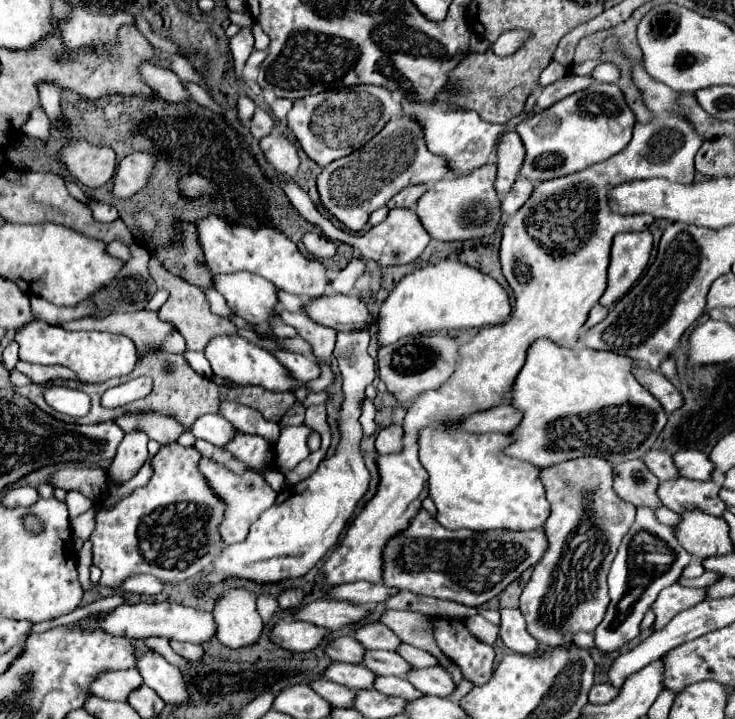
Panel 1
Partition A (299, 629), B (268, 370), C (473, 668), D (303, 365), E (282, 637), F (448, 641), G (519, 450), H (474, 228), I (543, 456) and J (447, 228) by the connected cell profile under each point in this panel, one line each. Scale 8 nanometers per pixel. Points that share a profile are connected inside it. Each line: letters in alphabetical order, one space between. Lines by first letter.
A E
B
C F
D
G I
H J

